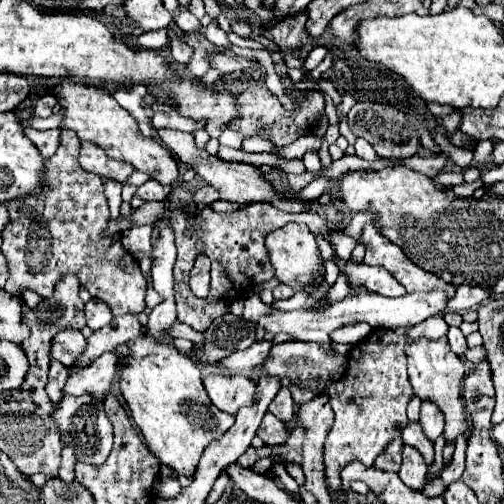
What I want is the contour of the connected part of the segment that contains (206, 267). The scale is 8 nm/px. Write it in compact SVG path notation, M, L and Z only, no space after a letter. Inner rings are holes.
M204 255L196 259L190 271L190 289L196 297L206 297L210 291L210 261Z

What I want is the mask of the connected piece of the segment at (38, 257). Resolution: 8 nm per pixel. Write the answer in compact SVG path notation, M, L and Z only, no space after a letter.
M60 127L58 151L44 161L48 189L26 197L28 203L6 203L10 221L4 227L2 253L10 265L6 291L22 295L26 289L40 297L52 297L56 281L66 275L78 275L92 297L102 299L112 315L142 313L146 303L146 279L132 253L122 247L122 237L108 237L110 211L104 197L104 185L94 173L86 173L78 163L80 139L70 129Z

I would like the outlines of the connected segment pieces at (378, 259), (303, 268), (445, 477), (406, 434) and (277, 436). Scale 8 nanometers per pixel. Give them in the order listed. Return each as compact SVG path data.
M364 225L364 233L360 235L360 243L366 247L364 261L366 265L378 265L384 267L400 285L406 287L408 293L416 291L432 291L432 289L444 289L448 295L456 291L454 285L444 283L438 275L428 273L414 265L400 247L390 243L386 237L378 233L376 227Z
M288 223L282 229L270 233L266 239L266 247L270 251L270 261L276 269L276 277L284 285L290 285L294 291L304 291L306 287L316 285L324 275L324 261L318 251L318 243L304 223Z
M460 435L456 439L456 451L454 451L452 463L440 475L444 485L450 485L452 481L458 481L462 477L462 473L464 473L464 459L466 459L466 435Z
M410 421L406 425L406 429L402 431L402 439L404 439L404 443L416 447L422 453L422 457L428 461L428 465L432 465L432 461L434 461L434 447L432 447L432 441L428 441L428 437L424 437L420 421Z
M266 413L260 427L258 427L258 433L256 433L266 445L282 445L286 439L288 439L288 433L286 433L286 427L282 425L280 419L276 419L272 413Z

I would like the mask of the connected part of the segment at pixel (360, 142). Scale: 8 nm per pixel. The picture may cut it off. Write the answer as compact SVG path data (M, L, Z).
M357 138L354 147L356 149L356 155L362 159L370 159L370 161L374 161L374 159L376 159L374 149L370 147L370 144L365 139Z

